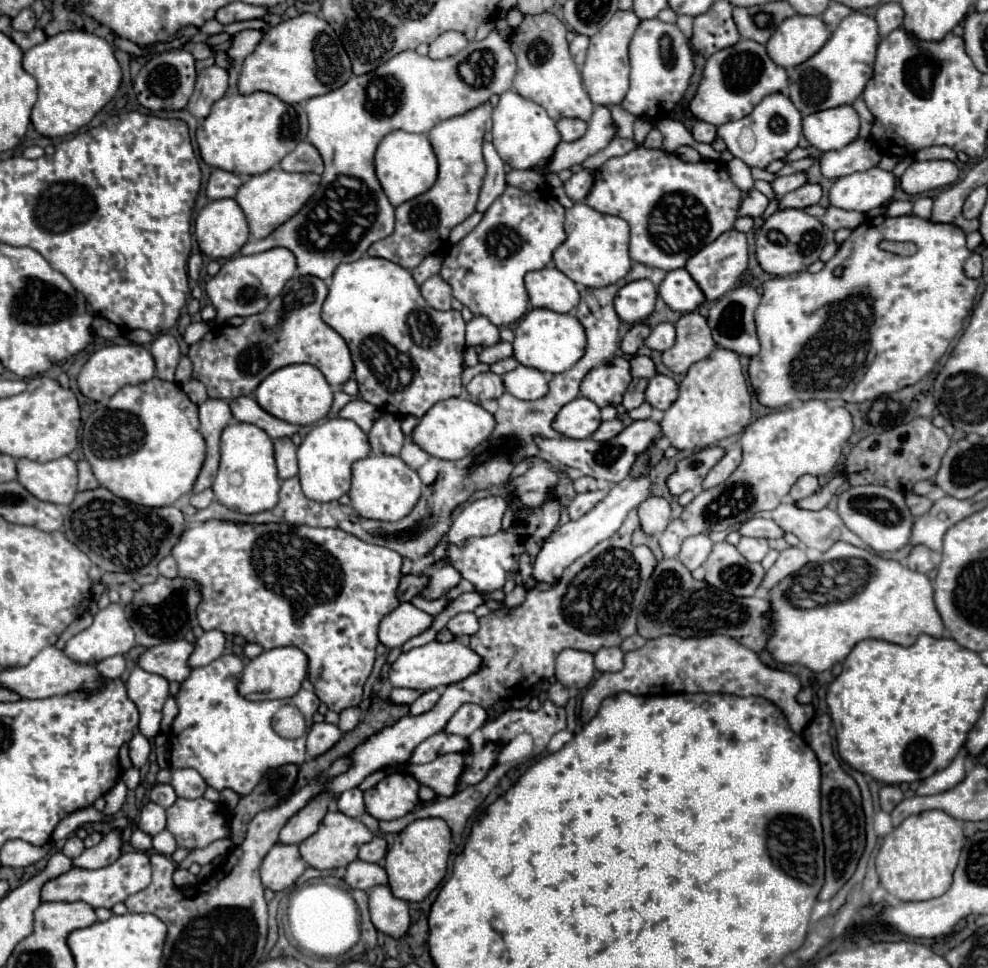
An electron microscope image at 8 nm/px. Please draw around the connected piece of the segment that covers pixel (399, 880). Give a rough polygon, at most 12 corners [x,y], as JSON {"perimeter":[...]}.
{"perimeter":[[416,819],[386,855],[388,885],[424,901],[446,875],[450,829]]}

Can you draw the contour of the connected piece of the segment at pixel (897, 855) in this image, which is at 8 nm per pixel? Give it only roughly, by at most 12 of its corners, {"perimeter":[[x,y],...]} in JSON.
{"perimeter":[[910,815],[876,855],[900,901],[948,891],[962,821]]}

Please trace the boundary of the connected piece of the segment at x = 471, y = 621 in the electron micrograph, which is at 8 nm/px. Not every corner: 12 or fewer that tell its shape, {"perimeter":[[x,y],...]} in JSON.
{"perimeter":[[458,613],[446,629],[458,639],[478,631],[474,613]]}

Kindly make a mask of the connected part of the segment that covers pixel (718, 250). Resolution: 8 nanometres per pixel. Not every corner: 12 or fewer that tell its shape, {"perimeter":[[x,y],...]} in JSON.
{"perimeter":[[746,233],[720,235],[686,263],[708,301],[748,267]]}

